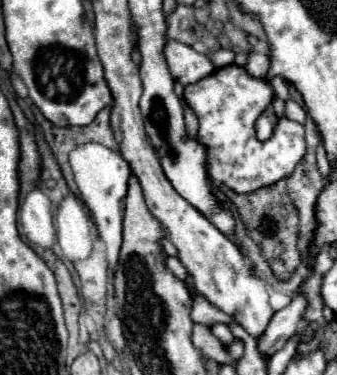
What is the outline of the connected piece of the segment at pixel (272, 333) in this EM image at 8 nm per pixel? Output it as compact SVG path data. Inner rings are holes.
M301 292L293 298L293 302L287 308L279 310L271 318L265 334L257 342L259 352L273 356L277 350L281 350L285 346L285 342L297 332L303 316L305 316L305 308L307 308L307 296Z

